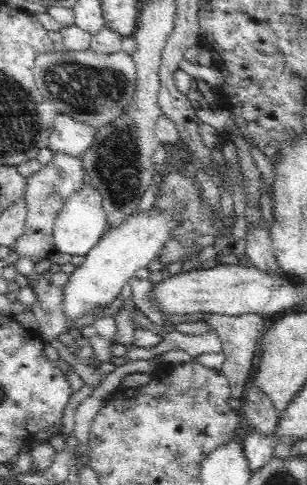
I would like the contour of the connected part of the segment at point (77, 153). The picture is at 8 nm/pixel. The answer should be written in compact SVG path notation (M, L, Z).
M58 114L50 132L47 148L52 153L61 152L72 157L81 157L94 142L97 129L70 116Z

